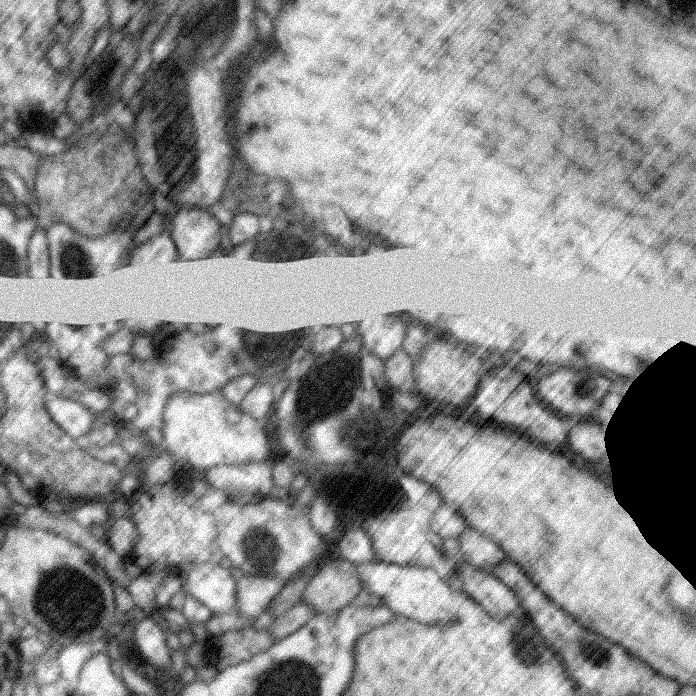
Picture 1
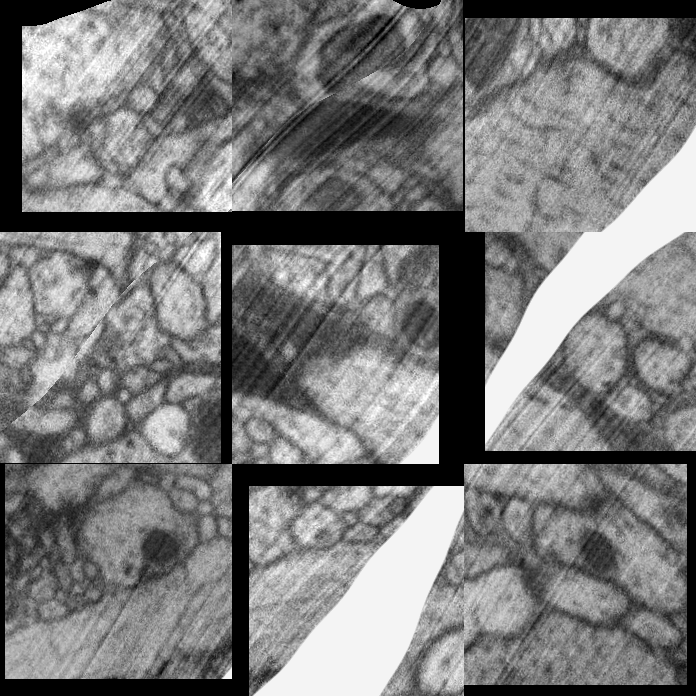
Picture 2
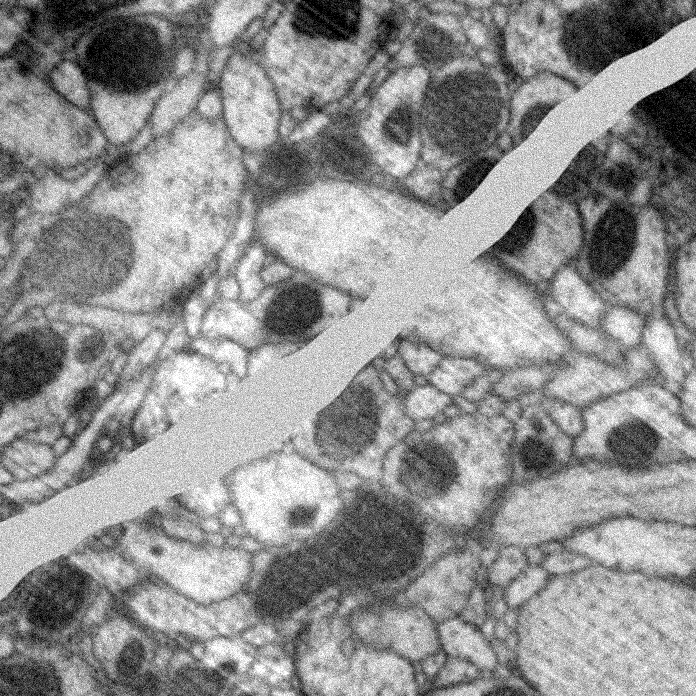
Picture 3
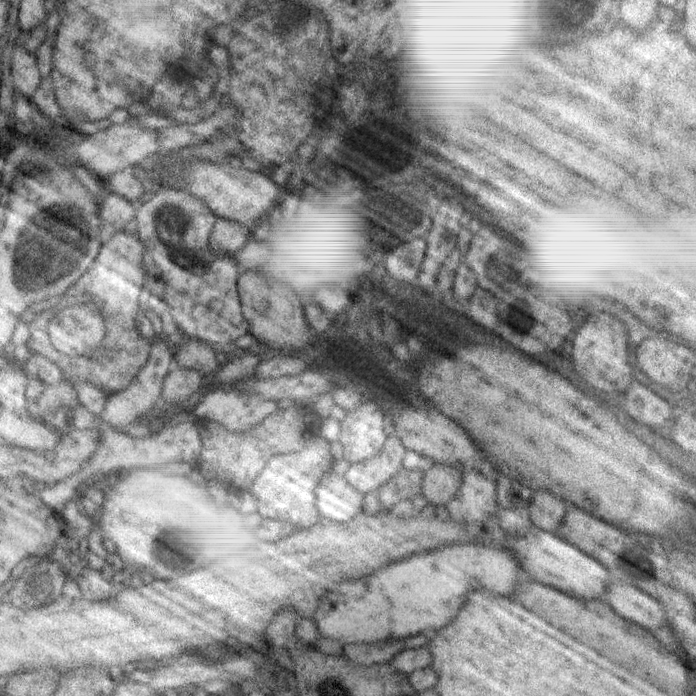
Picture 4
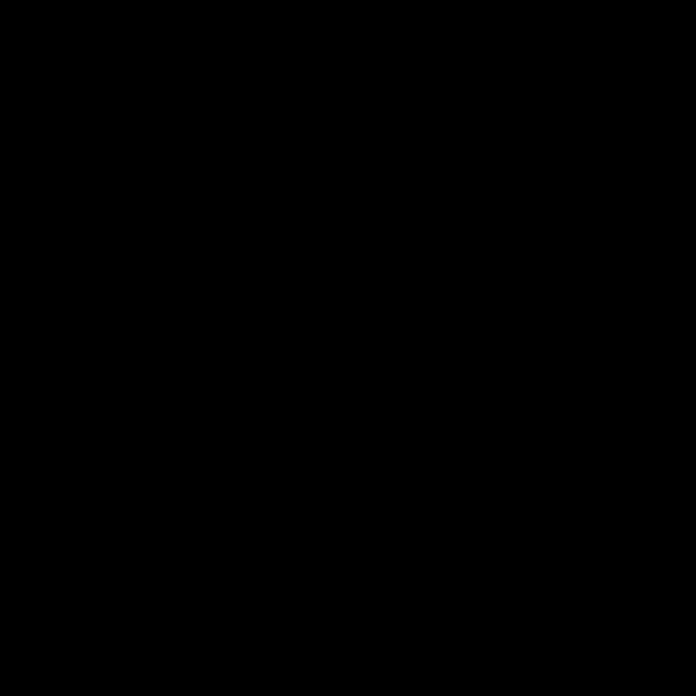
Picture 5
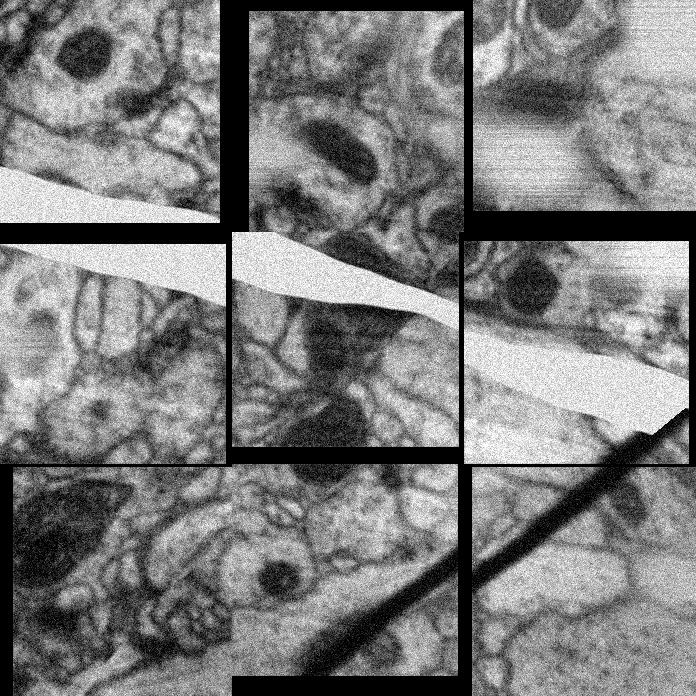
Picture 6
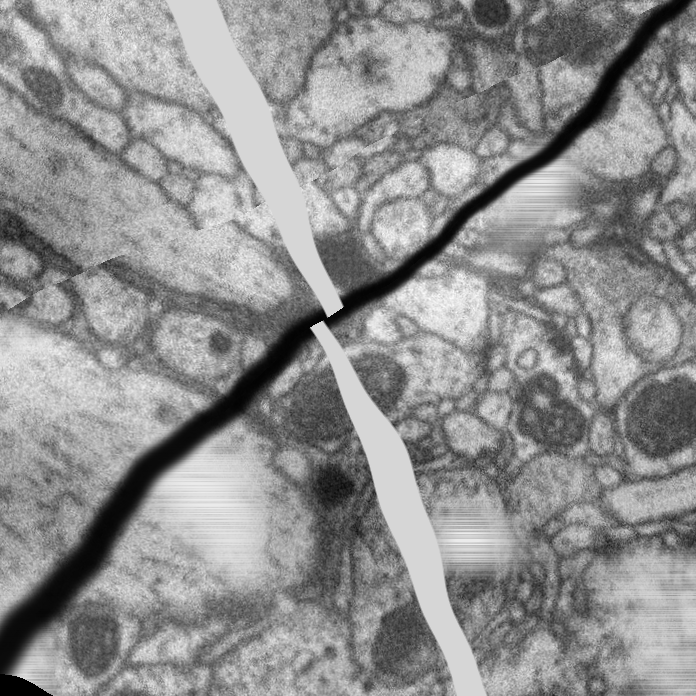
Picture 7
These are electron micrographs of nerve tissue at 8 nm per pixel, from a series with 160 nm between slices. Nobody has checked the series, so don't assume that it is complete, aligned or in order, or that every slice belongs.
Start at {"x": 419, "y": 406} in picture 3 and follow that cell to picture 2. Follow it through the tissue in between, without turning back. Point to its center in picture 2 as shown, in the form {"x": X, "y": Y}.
{"x": 315, "y": 526}

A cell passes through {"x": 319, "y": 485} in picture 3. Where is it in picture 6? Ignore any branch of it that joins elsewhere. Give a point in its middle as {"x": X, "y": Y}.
{"x": 247, "y": 561}

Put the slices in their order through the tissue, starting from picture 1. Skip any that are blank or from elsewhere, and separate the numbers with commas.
1, 7, 4, 2, 6, 3

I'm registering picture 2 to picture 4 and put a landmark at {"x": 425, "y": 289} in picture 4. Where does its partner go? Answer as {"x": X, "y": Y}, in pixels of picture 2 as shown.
{"x": 330, "y": 306}

